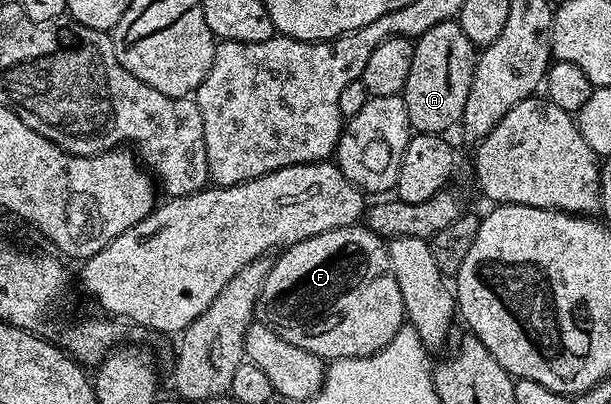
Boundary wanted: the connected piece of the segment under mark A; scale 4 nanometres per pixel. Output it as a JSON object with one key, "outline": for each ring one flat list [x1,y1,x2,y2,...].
{"outline":[[454,19,432,25,428,33,416,40,412,53,412,69,401,97,408,109,408,121,415,132,442,135,449,127,457,128,462,121,468,89,472,86,476,46]]}

